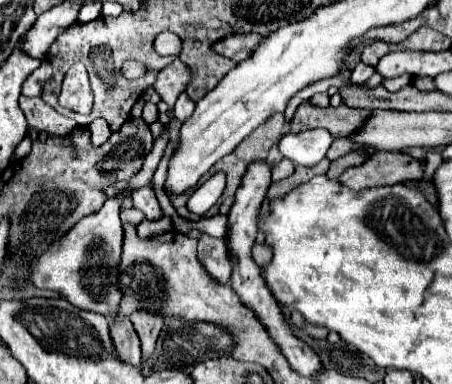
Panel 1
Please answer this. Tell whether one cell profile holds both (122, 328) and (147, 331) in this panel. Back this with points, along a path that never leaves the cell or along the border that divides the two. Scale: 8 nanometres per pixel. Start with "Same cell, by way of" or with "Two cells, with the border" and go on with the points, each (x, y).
Two cells, with the border (130, 318), (130, 321), (133, 323), (134, 329), (136, 330), (136, 333), (138, 334), (141, 343), (141, 364)

